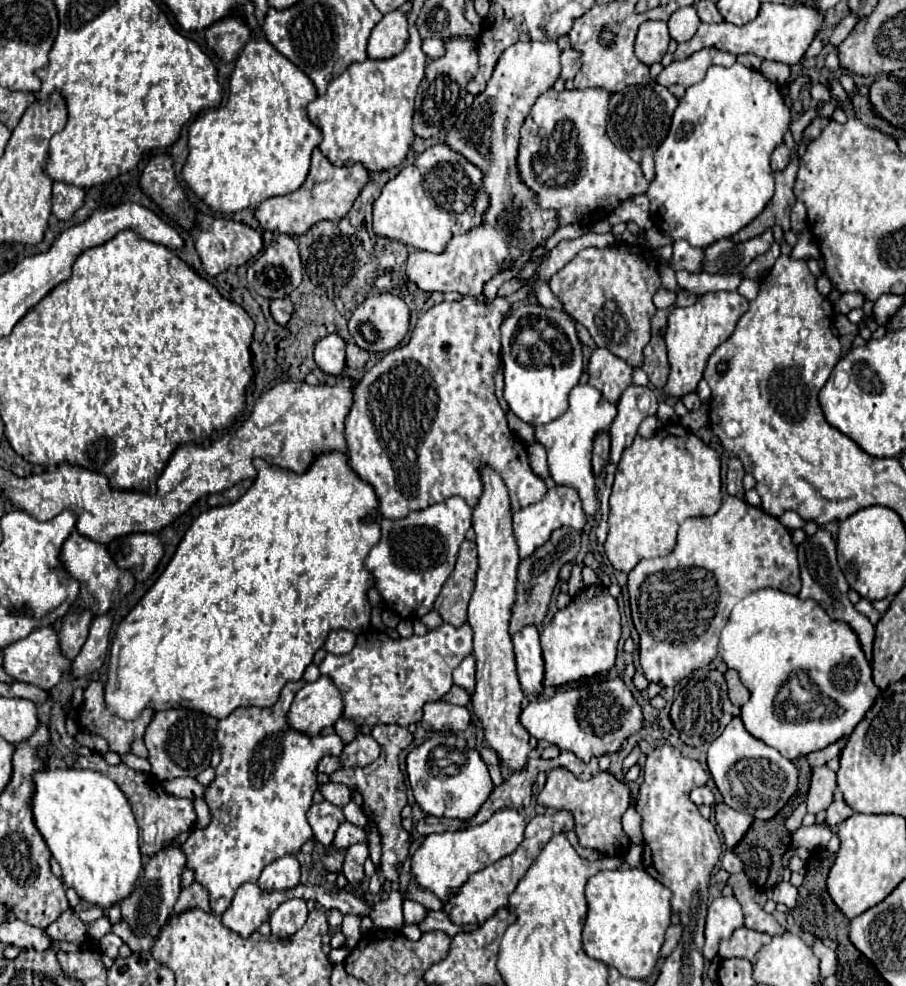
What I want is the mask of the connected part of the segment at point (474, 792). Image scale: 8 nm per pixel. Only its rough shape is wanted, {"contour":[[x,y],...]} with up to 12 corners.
{"contour":[[452,734],[406,766],[430,816],[468,820],[494,788],[480,754]]}

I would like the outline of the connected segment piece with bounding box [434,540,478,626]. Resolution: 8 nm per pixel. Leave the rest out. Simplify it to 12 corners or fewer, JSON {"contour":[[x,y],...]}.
{"contour":[[464,540],[436,598],[444,622],[460,626],[478,570],[476,542]]}

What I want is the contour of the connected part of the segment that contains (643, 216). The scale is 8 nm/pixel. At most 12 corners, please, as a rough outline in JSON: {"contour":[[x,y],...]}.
{"contour":[[646,196],[628,198],[610,216],[610,224],[636,222],[650,228]]}

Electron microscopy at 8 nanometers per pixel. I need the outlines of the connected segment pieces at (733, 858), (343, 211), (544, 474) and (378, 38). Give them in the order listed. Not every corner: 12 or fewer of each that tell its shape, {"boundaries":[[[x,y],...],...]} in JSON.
{"boundaries":[[[732,850],[722,856],[722,868],[742,872],[742,862]],[[312,152],[306,182],[264,200],[264,230],[300,236],[344,218],[370,176]],[[530,446],[530,466],[540,478],[548,478],[546,450]],[[388,12],[372,30],[368,58],[386,60],[404,50],[408,20]]]}

